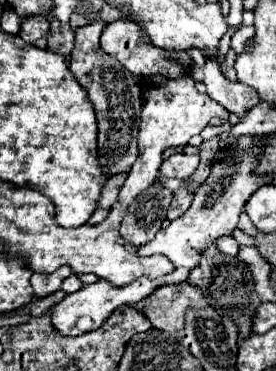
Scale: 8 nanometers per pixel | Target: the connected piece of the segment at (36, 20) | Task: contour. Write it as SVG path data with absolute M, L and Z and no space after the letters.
M32 16L32 18L26 18L22 22L22 30L20 30L20 38L26 40L26 42L34 42L38 38L44 38L50 30L50 22L44 18L44 16Z

